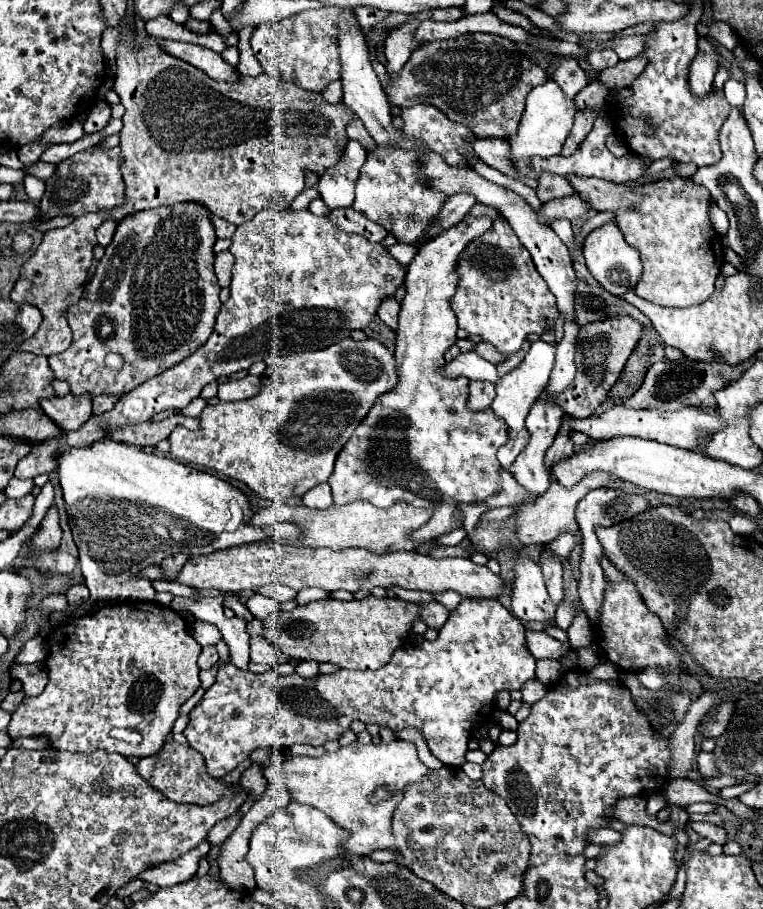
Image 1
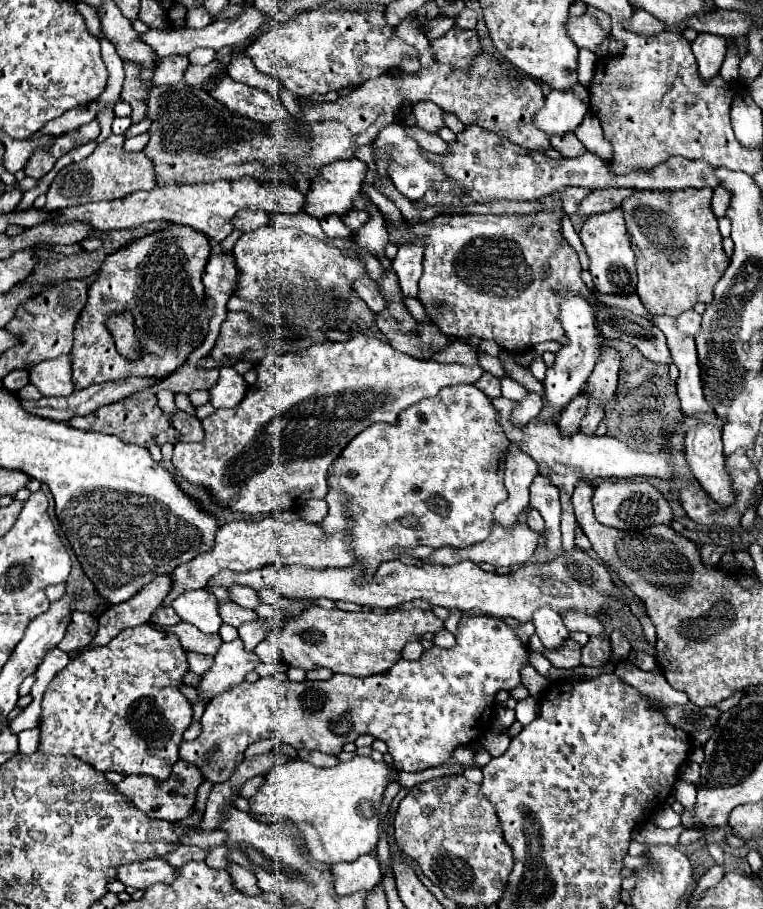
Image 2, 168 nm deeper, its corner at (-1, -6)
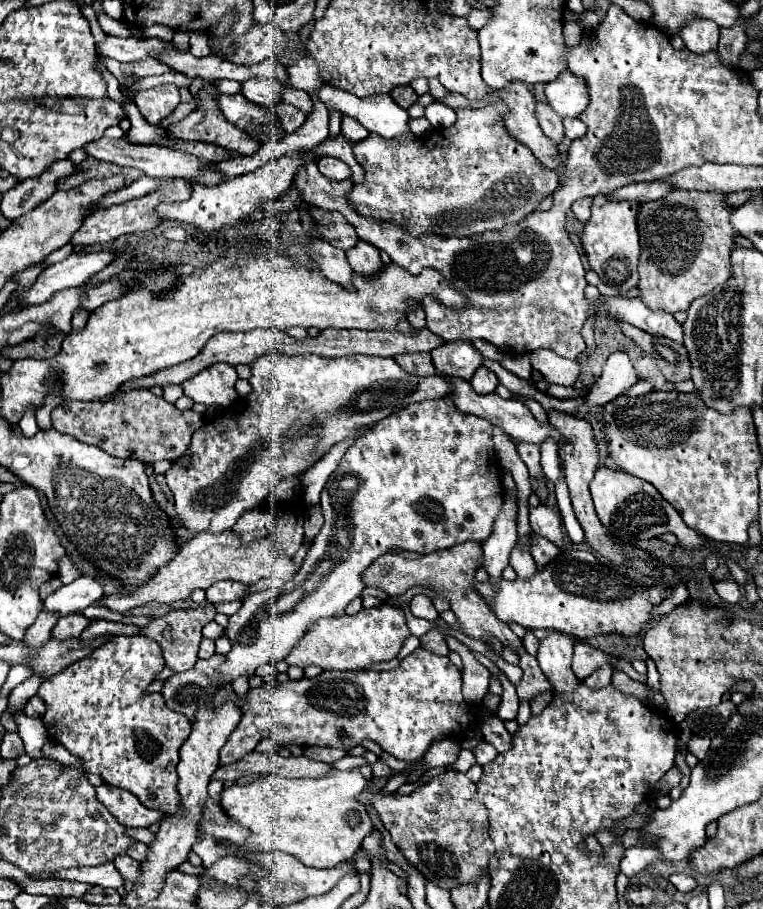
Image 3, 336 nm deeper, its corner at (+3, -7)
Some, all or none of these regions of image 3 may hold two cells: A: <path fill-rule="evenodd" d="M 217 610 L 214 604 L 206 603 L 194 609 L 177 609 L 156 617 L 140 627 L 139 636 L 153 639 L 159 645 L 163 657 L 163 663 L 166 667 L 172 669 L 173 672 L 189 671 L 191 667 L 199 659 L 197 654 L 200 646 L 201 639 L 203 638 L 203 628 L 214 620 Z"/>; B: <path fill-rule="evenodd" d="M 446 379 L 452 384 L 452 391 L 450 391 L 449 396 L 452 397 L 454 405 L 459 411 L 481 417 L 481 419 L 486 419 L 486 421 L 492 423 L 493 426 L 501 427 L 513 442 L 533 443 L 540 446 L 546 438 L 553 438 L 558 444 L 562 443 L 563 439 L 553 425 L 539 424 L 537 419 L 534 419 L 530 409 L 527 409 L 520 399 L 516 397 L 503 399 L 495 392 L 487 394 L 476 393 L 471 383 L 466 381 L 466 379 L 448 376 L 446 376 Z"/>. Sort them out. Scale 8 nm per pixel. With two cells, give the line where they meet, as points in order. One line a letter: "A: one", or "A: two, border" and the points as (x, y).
A: one
B: one

